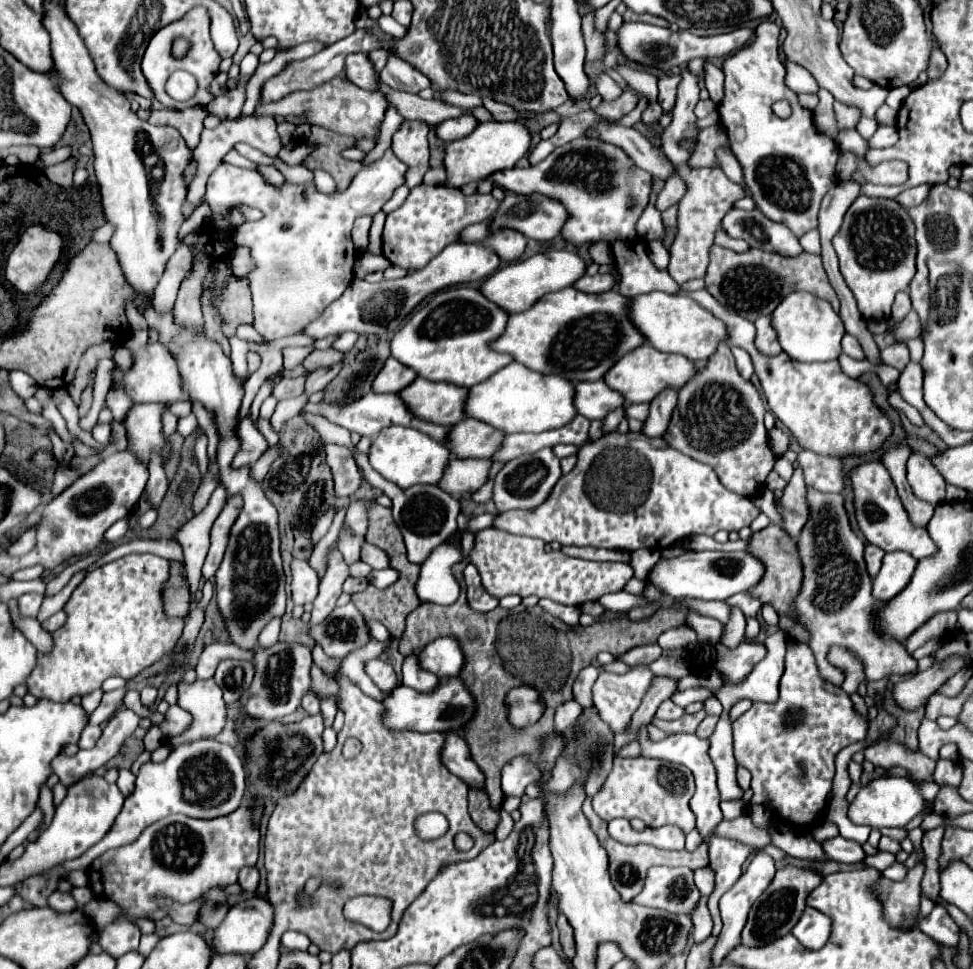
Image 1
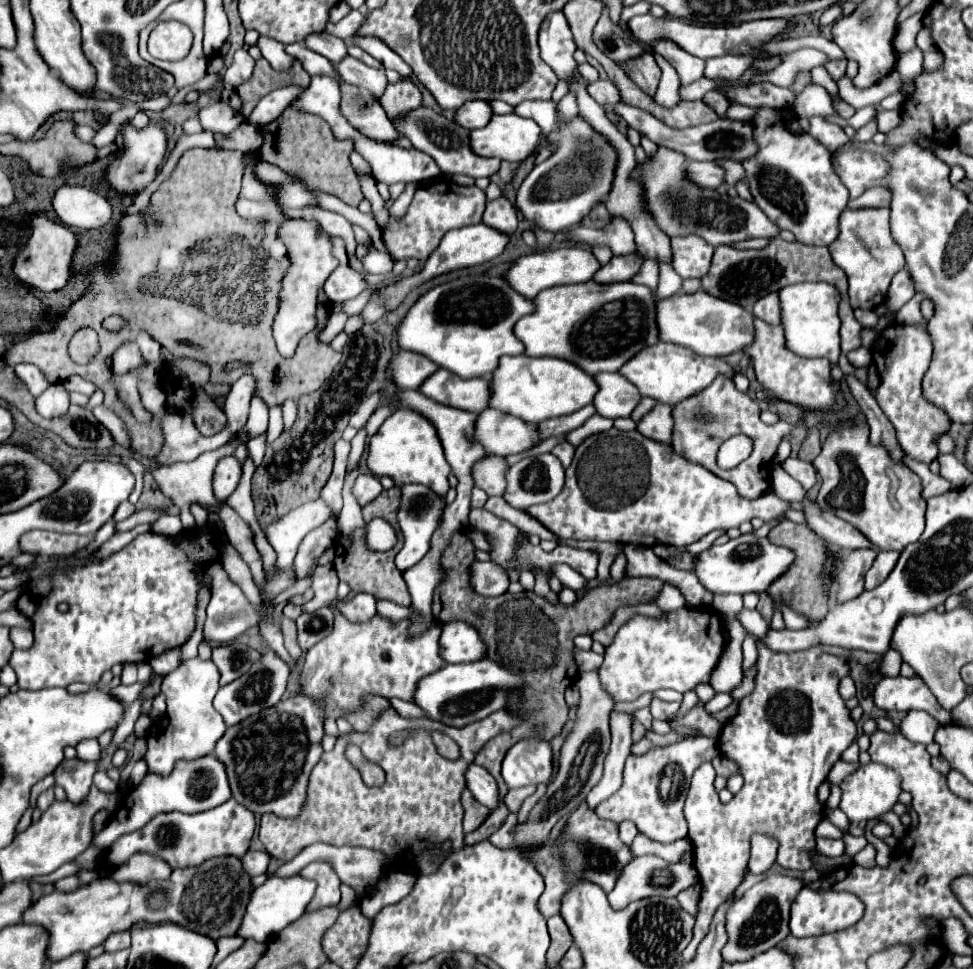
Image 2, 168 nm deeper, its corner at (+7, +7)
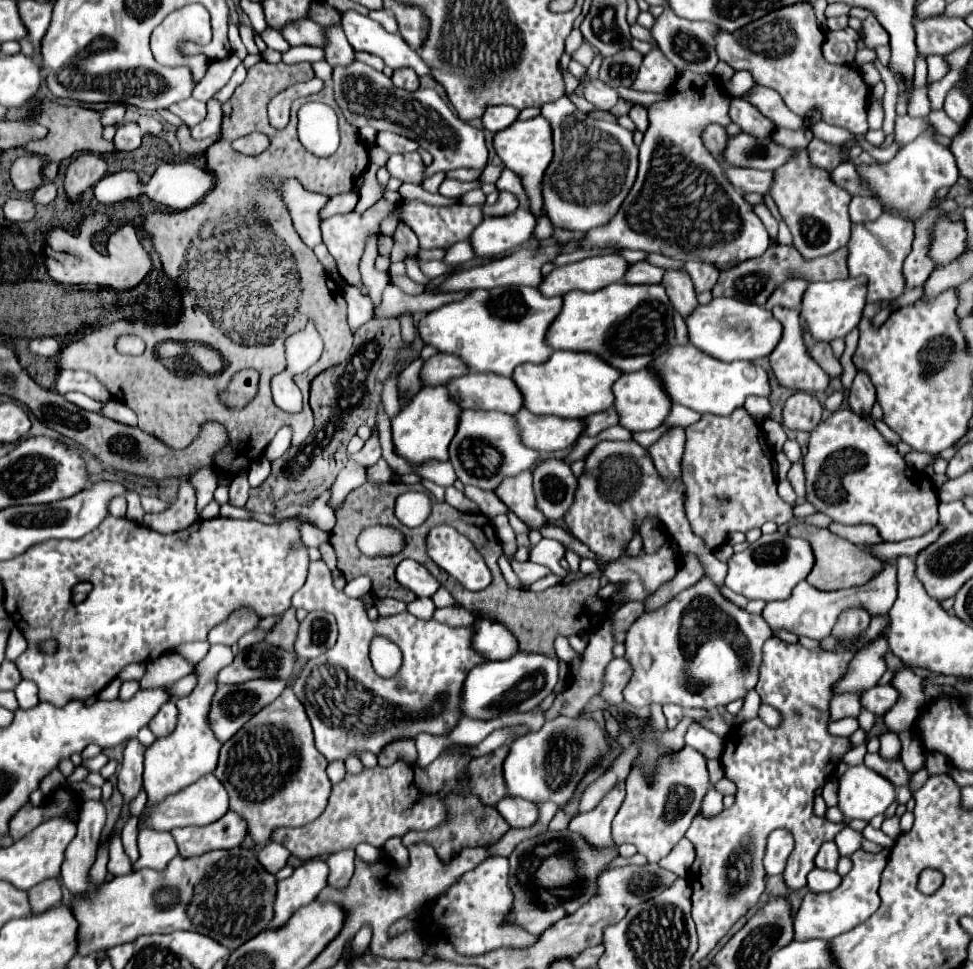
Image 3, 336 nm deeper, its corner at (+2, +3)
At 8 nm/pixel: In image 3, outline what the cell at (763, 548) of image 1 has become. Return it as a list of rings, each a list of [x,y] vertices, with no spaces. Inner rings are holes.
[[[797,524],[797,526],[789,528],[789,536],[803,538],[803,540],[807,540],[811,544],[813,556],[815,556],[815,564],[813,564],[811,572],[807,574],[807,582],[813,588],[817,588],[817,590],[835,592],[835,590],[845,590],[845,588],[861,586],[861,584],[865,584],[865,580],[873,578],[883,568],[883,564],[879,560],[873,560],[873,556],[861,552],[861,548],[857,548],[853,542],[835,536],[835,534],[831,534],[825,528]]]

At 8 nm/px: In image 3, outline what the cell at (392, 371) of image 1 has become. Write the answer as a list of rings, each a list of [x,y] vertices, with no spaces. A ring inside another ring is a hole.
[[[435,354],[425,360],[419,378],[425,386],[439,386],[463,374],[467,374],[467,368],[461,364],[461,360],[457,360],[457,356]]]

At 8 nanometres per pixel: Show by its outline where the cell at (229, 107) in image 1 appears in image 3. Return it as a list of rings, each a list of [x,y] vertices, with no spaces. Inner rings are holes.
[[[239,26],[239,32],[241,32],[241,40],[243,40],[247,52],[249,54],[259,54],[259,50],[257,50],[257,46],[253,42],[253,30],[247,28],[247,26]]]

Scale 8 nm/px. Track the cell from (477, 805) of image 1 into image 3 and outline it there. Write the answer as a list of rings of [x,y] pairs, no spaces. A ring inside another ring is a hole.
[[[469,794],[469,796],[465,796],[465,800],[449,800],[449,808],[453,808],[453,820],[449,824],[445,824],[445,828],[439,828],[437,836],[435,836],[435,832],[411,832],[409,836],[403,836],[403,846],[427,842],[435,848],[435,852],[441,860],[449,862],[453,856],[457,856],[461,852],[461,848],[493,844],[509,830],[509,824],[499,816],[499,812],[493,806],[485,806],[479,796]]]

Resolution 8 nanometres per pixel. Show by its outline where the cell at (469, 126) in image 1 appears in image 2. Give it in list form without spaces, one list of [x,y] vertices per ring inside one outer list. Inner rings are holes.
[[[472,100],[468,104],[464,104],[458,112],[456,112],[456,122],[460,126],[464,126],[466,130],[476,130],[476,128],[484,128],[484,124],[488,124],[488,120],[492,118],[492,106],[486,100]]]

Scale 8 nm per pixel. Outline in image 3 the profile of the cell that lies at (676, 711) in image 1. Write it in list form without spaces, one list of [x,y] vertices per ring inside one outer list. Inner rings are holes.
[[[675,704],[663,706],[663,712],[665,712],[665,718],[667,718],[667,728],[669,728],[669,730],[673,730],[673,728],[681,722],[681,718],[683,718],[681,706],[675,706]]]

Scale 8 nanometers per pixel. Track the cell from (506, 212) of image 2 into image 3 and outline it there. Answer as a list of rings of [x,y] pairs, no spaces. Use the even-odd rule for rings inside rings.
[[[499,192],[499,200],[485,210],[485,216],[509,216],[519,208],[519,202],[509,192]]]

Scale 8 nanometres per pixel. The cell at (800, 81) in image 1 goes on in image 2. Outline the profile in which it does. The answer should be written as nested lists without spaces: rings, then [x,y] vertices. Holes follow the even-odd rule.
[[[812,84],[810,88],[806,86],[804,92],[796,96],[796,100],[792,104],[792,112],[796,114],[796,118],[812,118],[812,116],[836,114],[834,108],[832,108],[830,94],[818,84]]]

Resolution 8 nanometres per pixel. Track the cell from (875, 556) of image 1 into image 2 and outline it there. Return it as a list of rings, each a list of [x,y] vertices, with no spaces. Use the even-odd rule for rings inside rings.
[[[854,550],[854,552],[846,552],[842,568],[836,576],[838,588],[836,588],[836,602],[848,602],[856,596],[860,596],[860,592],[864,592],[864,574],[868,572],[868,568],[872,566],[876,558],[874,550]]]

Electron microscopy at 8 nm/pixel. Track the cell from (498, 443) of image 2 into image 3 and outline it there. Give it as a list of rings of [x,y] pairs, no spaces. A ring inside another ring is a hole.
[[[521,408],[513,414],[521,442],[541,454],[551,454],[573,446],[581,434],[581,420],[557,420],[555,416],[533,416]]]

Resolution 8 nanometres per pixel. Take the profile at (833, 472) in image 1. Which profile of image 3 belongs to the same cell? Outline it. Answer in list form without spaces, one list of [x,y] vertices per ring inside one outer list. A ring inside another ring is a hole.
[[[795,462],[787,474],[787,478],[791,480],[797,496],[799,496],[799,502],[805,500],[805,470],[803,470],[803,464],[801,462]]]

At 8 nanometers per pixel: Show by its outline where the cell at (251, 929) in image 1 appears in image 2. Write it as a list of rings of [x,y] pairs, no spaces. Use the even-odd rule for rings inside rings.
[[[294,874],[288,878],[278,878],[278,876],[268,878],[262,886],[254,888],[252,898],[246,908],[246,914],[242,918],[242,926],[238,930],[238,936],[254,938],[258,942],[266,942],[266,938],[276,936],[276,932],[284,930],[288,924],[296,922],[304,914],[308,902],[314,896],[314,890],[316,890],[316,882],[302,878],[300,874]]]

